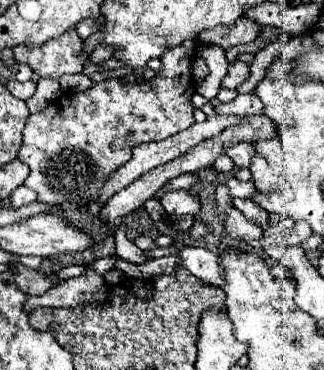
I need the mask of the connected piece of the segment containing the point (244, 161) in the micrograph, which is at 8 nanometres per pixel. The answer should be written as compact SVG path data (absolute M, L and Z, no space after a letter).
M240 142L238 146L232 146L230 150L226 150L226 154L228 154L228 156L234 160L234 164L240 166L240 168L250 168L252 158L258 156L254 144L248 144L248 142Z

